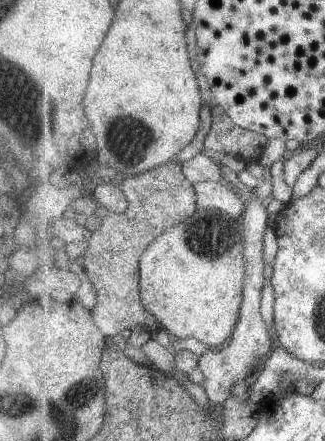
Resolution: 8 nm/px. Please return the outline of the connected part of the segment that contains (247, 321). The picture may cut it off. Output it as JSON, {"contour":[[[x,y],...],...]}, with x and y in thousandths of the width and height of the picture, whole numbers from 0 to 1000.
{"contour":[[[769,442],[763,465],[745,490],[748,537],[754,549],[757,617],[748,658],[748,692],[742,694],[738,726],[692,787],[658,800],[637,800],[612,823],[612,839],[628,848],[625,878],[649,918],[683,916],[702,900],[714,900],[732,871],[760,871],[803,834],[846,782],[840,746],[825,744],[806,707],[806,653],[812,653],[815,594],[815,526],[825,508],[825,481],[788,442]]]}

